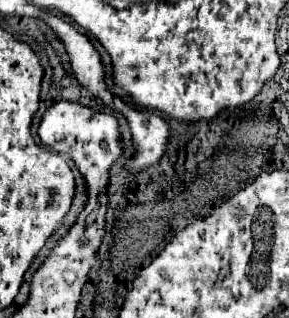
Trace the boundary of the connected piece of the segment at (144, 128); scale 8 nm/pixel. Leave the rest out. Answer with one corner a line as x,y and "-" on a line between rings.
117,96
113,99
112,109
121,112
129,120
137,146
137,154
127,162
127,166
131,170
141,170
155,164
165,154
165,148
171,140
169,124
161,116
135,109

